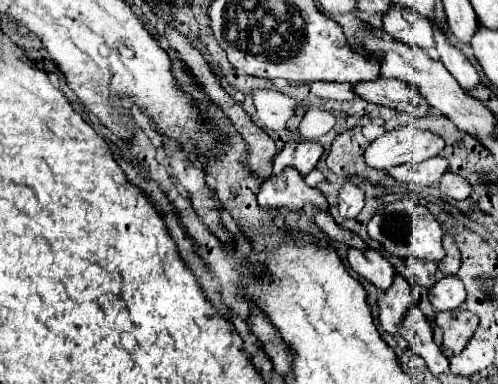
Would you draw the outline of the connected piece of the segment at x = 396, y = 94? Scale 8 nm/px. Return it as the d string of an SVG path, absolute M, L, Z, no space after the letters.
M377 78L375 82L359 82L351 88L355 90L355 94L359 94L361 98L365 98L369 102L383 104L383 106L389 106L395 110L403 110L403 112L411 114L413 118L429 114L427 100L423 100L423 96L419 94L419 90L415 86L407 86L405 82Z

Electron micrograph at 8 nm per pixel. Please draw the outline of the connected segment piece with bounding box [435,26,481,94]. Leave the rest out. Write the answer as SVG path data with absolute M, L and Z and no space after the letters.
M435 26L435 40L437 40L437 50L441 54L441 62L443 66L451 72L451 76L459 82L459 86L463 86L463 90L467 90L467 94L473 94L473 90L477 90L481 86L481 78L477 74L477 70L469 64L469 60L465 58L465 54L461 50L457 50L455 46L451 46L445 38L445 34Z

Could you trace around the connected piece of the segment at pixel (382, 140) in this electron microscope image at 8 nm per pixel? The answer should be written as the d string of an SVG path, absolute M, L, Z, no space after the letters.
M407 124L373 140L365 150L365 160L371 168L389 170L399 164L423 162L427 158L439 156L443 146L445 144L441 136Z

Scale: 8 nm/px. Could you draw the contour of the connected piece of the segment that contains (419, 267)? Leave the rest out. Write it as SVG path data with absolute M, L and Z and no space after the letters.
M415 256L407 258L407 268L411 270L411 278L413 282L417 282L423 288L431 288L437 282L437 264L435 262L427 262L427 260L419 260Z

